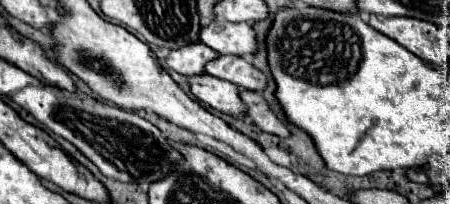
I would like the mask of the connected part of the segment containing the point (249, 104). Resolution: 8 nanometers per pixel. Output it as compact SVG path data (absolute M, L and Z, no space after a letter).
M240 90L240 98L242 102L246 104L246 112L248 112L248 118L264 132L270 132L270 134L276 134L276 136L288 136L288 128L282 120L278 120L278 116L268 108L266 100L258 94L258 92L252 92L252 90Z

